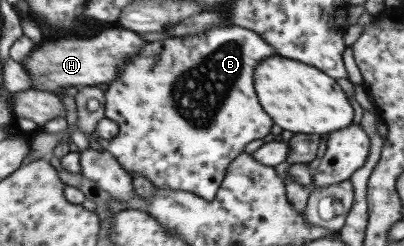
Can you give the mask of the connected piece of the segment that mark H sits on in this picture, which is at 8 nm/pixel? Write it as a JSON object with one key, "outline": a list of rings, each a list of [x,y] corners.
{"outline":[[[110,28],[90,38],[68,38],[68,40],[54,40],[44,42],[36,46],[24,60],[22,68],[30,72],[30,84],[38,91],[56,94],[58,89],[65,87],[82,88],[84,86],[97,86],[102,83],[110,83],[116,78],[118,64],[122,64],[128,54],[130,58],[136,54],[138,46],[142,46],[144,40],[138,38],[138,34],[128,32],[124,28]]]}

